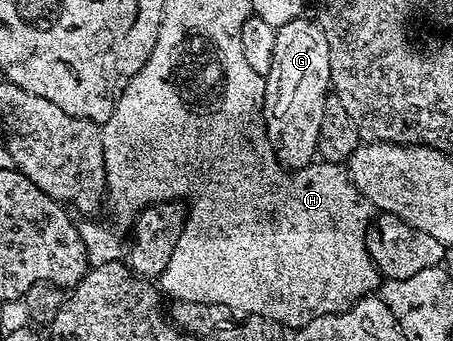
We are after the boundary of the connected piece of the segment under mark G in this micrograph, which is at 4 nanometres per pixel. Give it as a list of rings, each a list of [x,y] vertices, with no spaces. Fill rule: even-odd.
[[[300,17],[277,28],[275,44],[271,47],[271,68],[265,71],[265,129],[275,156],[287,169],[307,167],[316,162],[321,116],[325,114],[325,101],[331,91],[329,41],[325,41],[321,25],[314,18],[307,18]]]

